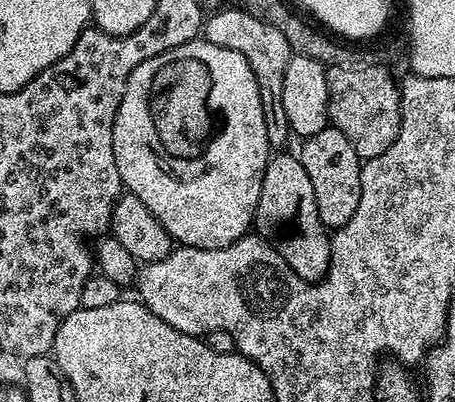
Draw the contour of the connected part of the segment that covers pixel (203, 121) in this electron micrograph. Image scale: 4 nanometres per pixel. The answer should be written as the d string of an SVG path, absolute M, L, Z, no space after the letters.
M195 40L188 43L180 44L174 50L166 51L156 58L146 59L134 70L134 74L128 76L127 87L124 88L124 96L120 100L120 108L118 114L114 117L114 131L112 132L112 148L116 156L116 168L120 172L120 180L123 187L129 193L136 196L136 200L140 200L144 204L144 208L148 208L148 212L152 212L152 216L156 216L156 220L160 220L160 224L167 232L169 232L171 239L175 243L191 246L192 248L204 248L211 250L212 248L224 248L229 242L235 242L239 236L247 233L246 225L249 227L254 220L255 203L260 200L260 190L262 182L262 173L264 164L270 161L272 157L272 147L268 140L268 132L262 128L262 105L260 104L260 92L254 89L254 77L252 76L252 68L246 66L246 59L240 58L236 52L231 50L222 50L220 44L212 44L205 40Z

